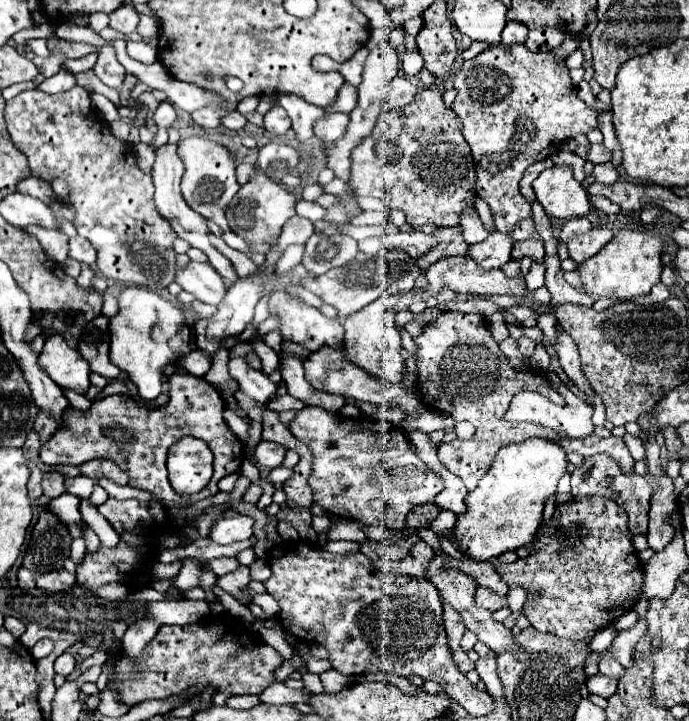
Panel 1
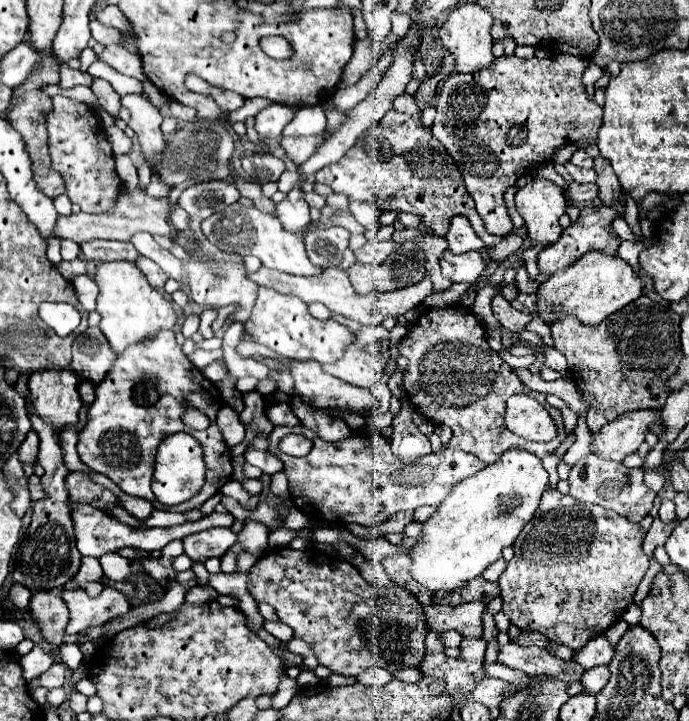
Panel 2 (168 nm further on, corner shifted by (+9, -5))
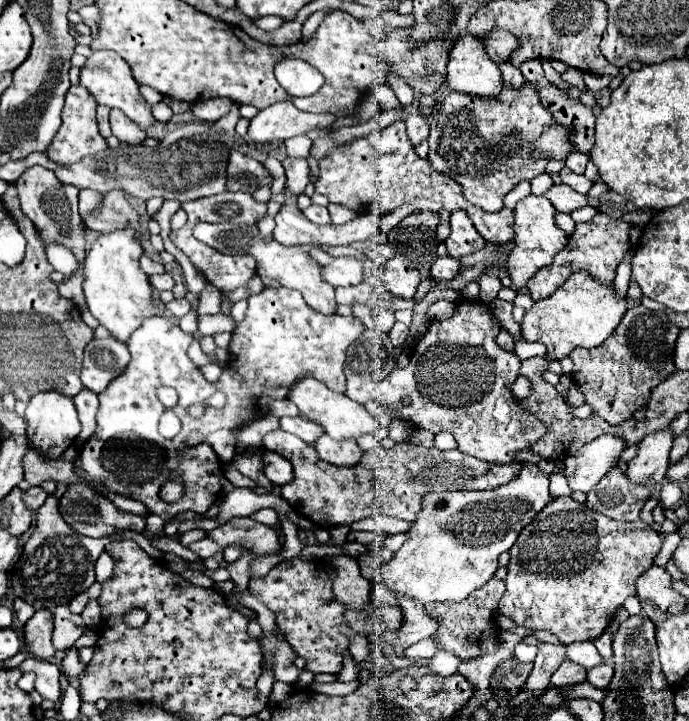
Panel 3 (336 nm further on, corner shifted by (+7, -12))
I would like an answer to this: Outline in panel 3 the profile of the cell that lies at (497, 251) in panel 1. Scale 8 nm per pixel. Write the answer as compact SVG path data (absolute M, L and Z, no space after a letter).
M450 256L446 258L438 258L434 264L432 264L432 278L436 282L448 282L452 280L454 276L458 276L462 272L462 264Z

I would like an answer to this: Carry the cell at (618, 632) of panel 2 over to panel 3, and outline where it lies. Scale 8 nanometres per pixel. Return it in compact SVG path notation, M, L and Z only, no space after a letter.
M606 630L598 640L594 640L598 652L600 652L604 658L612 658L612 638L614 638L614 632Z

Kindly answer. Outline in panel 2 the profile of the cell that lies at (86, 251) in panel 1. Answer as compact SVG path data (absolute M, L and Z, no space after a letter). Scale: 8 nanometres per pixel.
M88 241L82 243L80 249L86 259L96 261L118 261L118 259L136 261L140 257L140 253L128 241Z

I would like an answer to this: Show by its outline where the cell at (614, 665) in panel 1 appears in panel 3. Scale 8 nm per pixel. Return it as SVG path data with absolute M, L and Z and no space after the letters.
M576 642L576 644L570 644L566 646L566 654L568 654L568 660L584 666L586 670L602 664L602 656L598 654L596 646L592 642Z

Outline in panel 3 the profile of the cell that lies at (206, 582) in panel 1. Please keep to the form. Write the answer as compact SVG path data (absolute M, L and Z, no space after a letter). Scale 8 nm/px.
M206 537L198 540L198 542L194 542L194 544L190 546L190 550L192 550L192 552L196 552L198 557L202 560L223 551L223 549L210 537Z

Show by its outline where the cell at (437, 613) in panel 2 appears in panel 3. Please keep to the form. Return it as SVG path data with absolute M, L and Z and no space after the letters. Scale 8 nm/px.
M394 592L394 598L402 606L404 624L398 632L390 632L390 636L386 636L386 640L392 646L396 646L396 650L408 648L408 646L416 644L418 640L430 638L430 636L434 636L434 632L438 632L438 622L424 610L424 606L420 602L410 600L410 596L398 596L398 592Z

